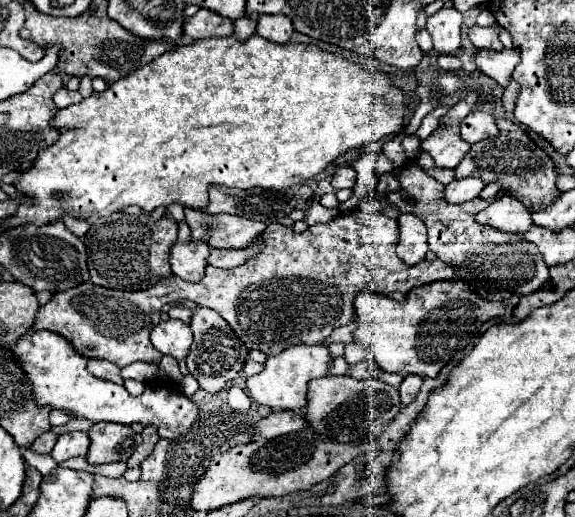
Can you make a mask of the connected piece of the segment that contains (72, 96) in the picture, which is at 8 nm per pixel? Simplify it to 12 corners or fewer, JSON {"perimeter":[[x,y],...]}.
{"perimeter":[[60,88],[54,94],[58,108],[76,104],[82,100],[78,90]]}

